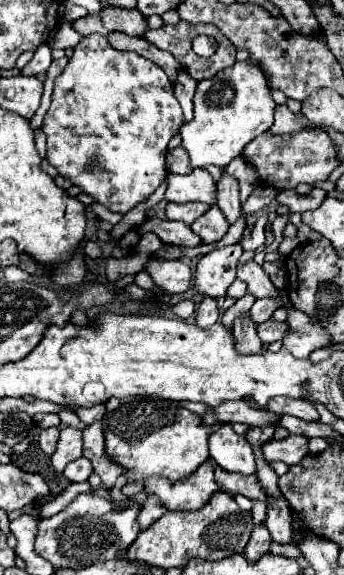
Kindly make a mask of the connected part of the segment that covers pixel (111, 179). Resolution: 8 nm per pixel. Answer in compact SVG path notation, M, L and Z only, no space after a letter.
M103 35L83 37L63 73L55 79L51 107L43 119L47 135L47 159L59 175L73 181L89 193L97 203L103 203L115 213L127 213L137 203L145 201L165 179L167 143L181 129L181 105L173 95L173 83L159 65L131 53L117 51Z

